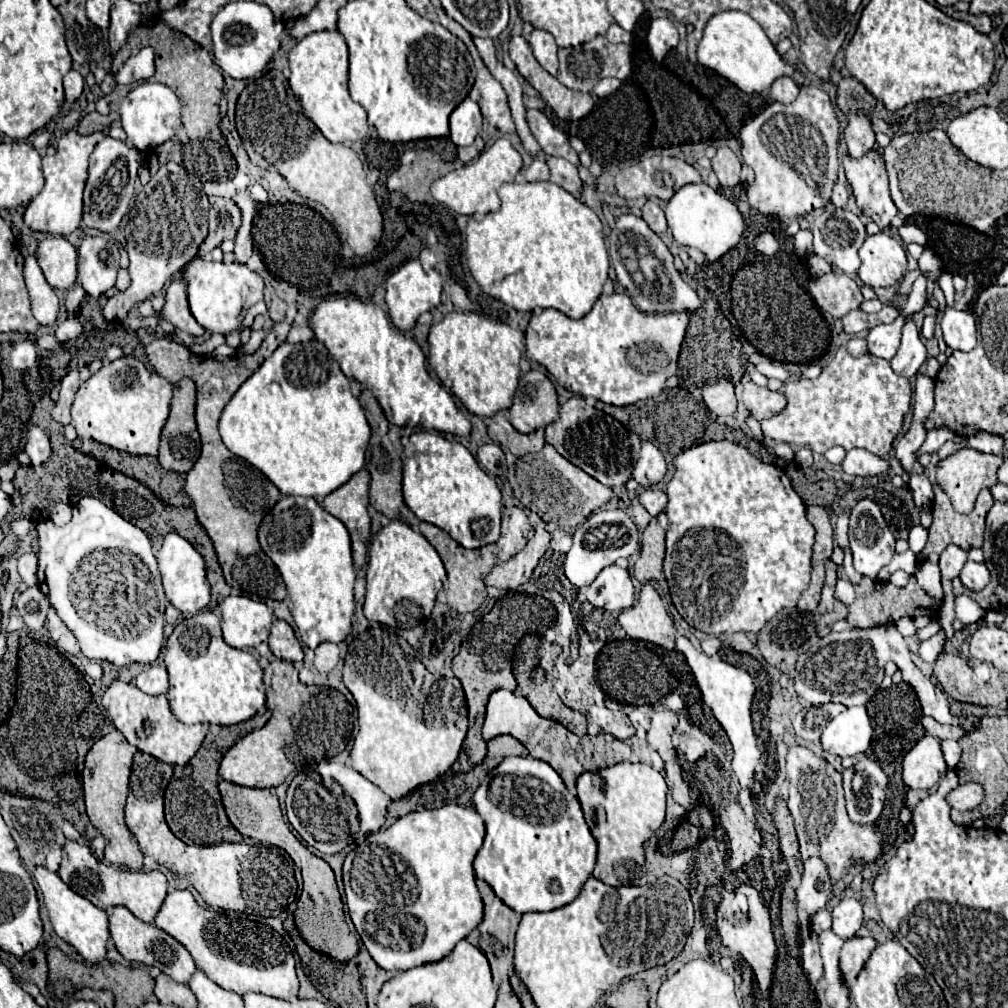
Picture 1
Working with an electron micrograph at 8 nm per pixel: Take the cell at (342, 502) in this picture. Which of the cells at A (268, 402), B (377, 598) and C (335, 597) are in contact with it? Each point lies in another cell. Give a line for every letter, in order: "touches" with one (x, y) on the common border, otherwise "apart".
A: touches (342, 483)
B: touches (368, 550)
C: touches (347, 531)

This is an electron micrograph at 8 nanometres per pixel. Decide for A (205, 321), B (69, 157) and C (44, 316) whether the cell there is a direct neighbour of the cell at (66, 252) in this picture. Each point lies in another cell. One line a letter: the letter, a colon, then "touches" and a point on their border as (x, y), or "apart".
A: apart
B: touches (57, 235)
C: touches (44, 275)

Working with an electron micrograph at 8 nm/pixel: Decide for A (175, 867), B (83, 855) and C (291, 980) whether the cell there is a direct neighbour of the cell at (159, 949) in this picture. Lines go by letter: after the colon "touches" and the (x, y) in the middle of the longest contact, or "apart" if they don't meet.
A: apart
B: touches (131, 913)
C: touches (177, 941)

